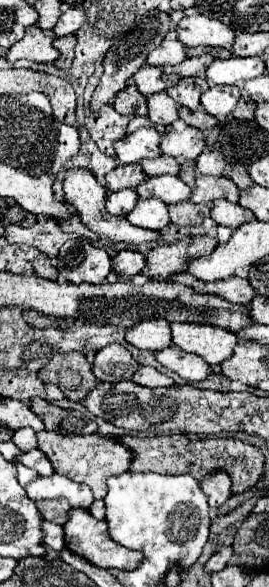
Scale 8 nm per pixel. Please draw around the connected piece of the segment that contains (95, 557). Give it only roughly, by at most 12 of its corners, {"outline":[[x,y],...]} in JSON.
{"outline":[[82,508],[64,524],[66,548],[98,568],[134,570],[142,554],[110,540]]}

